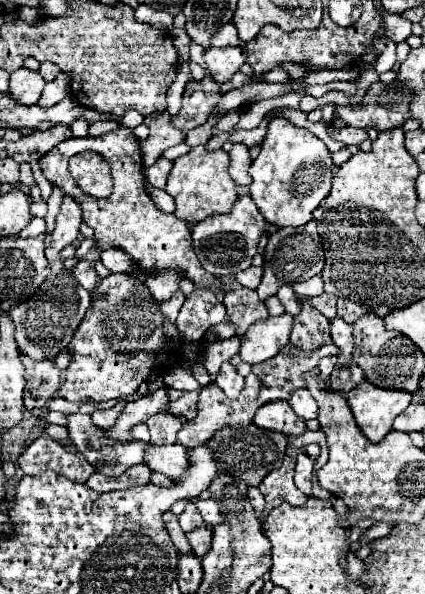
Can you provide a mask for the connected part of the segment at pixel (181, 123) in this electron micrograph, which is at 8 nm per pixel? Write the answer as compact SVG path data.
M204 78L202 82L196 80L188 82L180 108L186 110L186 114L178 114L176 118L172 118L172 126L184 132L202 126L218 102L220 102L220 92L218 92L218 82L214 78Z

